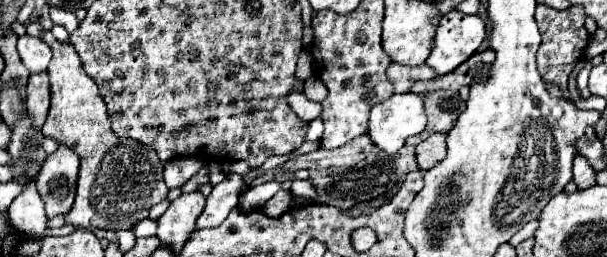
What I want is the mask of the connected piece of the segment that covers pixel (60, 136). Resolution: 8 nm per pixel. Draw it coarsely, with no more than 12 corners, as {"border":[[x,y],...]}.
{"border":[[49,30],[41,132],[81,158],[67,224],[129,230],[165,200],[149,146],[111,132],[99,86]]}

